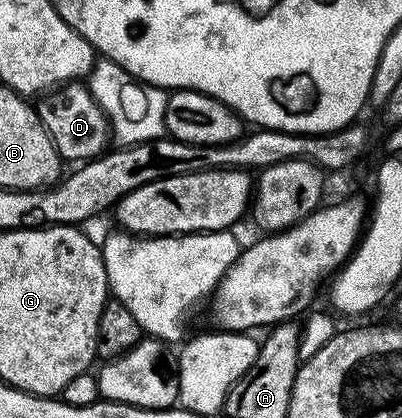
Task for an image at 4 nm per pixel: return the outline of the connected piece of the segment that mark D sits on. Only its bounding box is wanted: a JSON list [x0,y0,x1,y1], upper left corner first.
[36,82,112,161]

